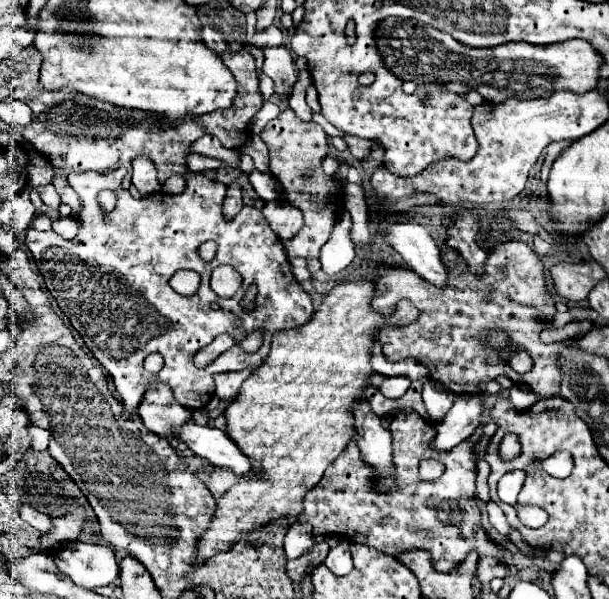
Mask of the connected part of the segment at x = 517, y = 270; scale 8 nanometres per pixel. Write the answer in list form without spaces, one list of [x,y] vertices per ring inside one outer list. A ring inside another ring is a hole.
[[[501,243],[497,245],[487,261],[483,275],[475,275],[465,259],[459,253],[445,251],[441,261],[449,271],[449,287],[433,287],[433,283],[421,279],[411,269],[377,265],[375,277],[375,297],[371,307],[383,317],[393,315],[397,303],[401,299],[409,299],[425,317],[427,323],[409,323],[409,325],[383,325],[379,329],[379,341],[383,347],[383,355],[387,361],[401,359],[421,359],[421,363],[429,369],[431,379],[447,385],[455,395],[461,393],[483,393],[485,385],[499,375],[507,375],[517,385],[527,385],[539,397],[559,397],[563,369],[559,363],[563,343],[555,343],[555,347],[545,347],[539,339],[539,333],[545,329],[545,323],[555,315],[555,297],[547,287],[543,265],[535,251],[527,243]],[[505,265],[505,273],[499,267]],[[513,321],[529,323],[529,329],[511,329]],[[501,325],[507,329],[511,339],[525,347],[531,353],[533,369],[525,375],[515,373],[507,367],[493,351],[481,347],[481,337],[485,337],[487,327]]]

